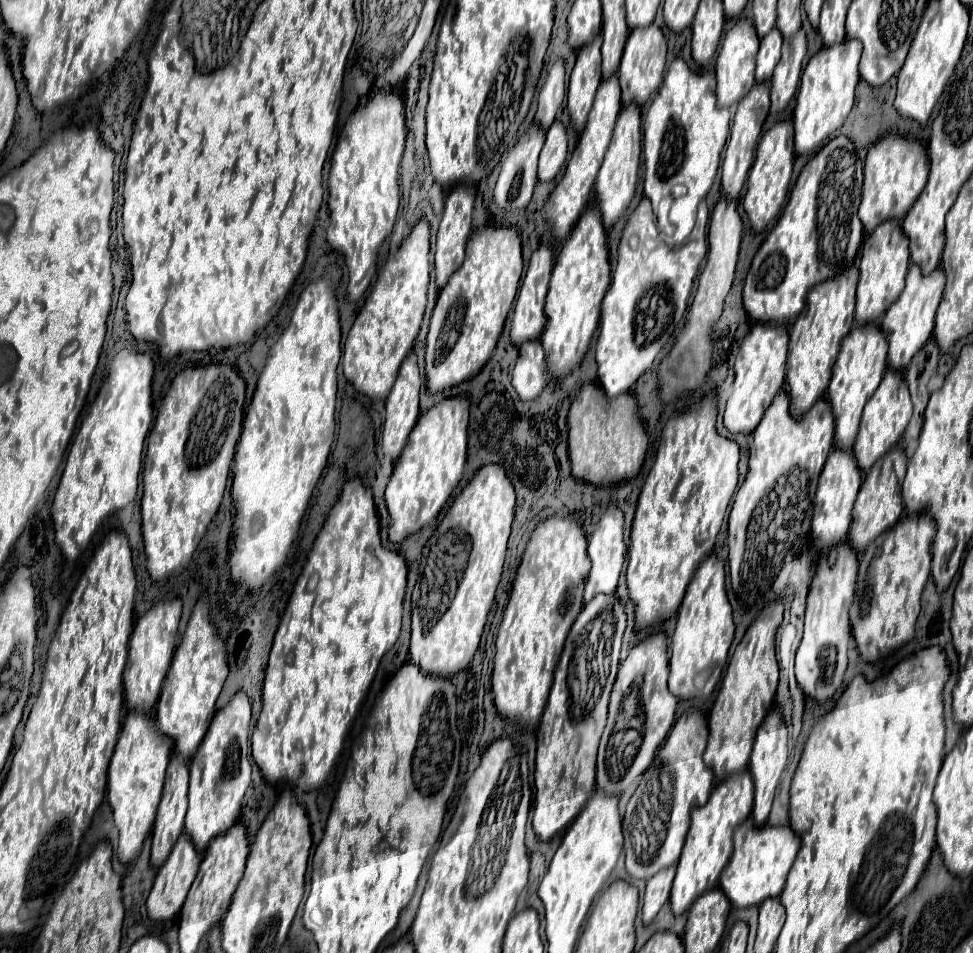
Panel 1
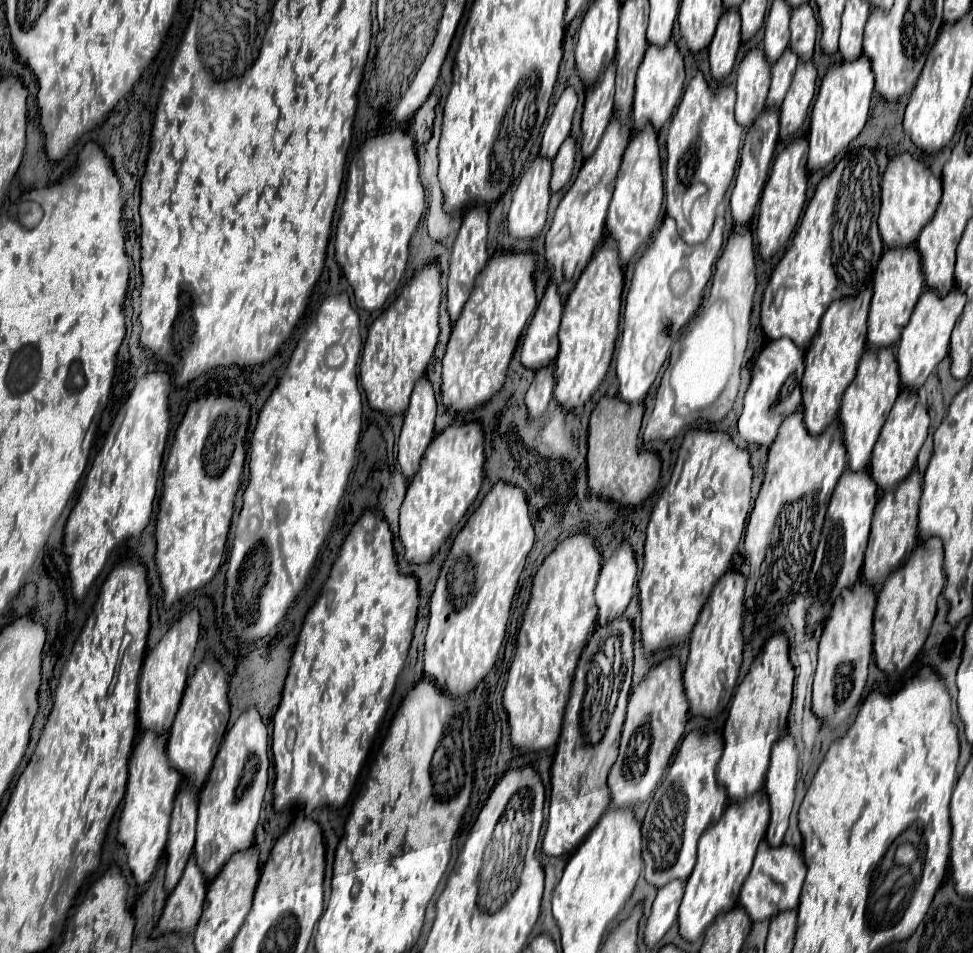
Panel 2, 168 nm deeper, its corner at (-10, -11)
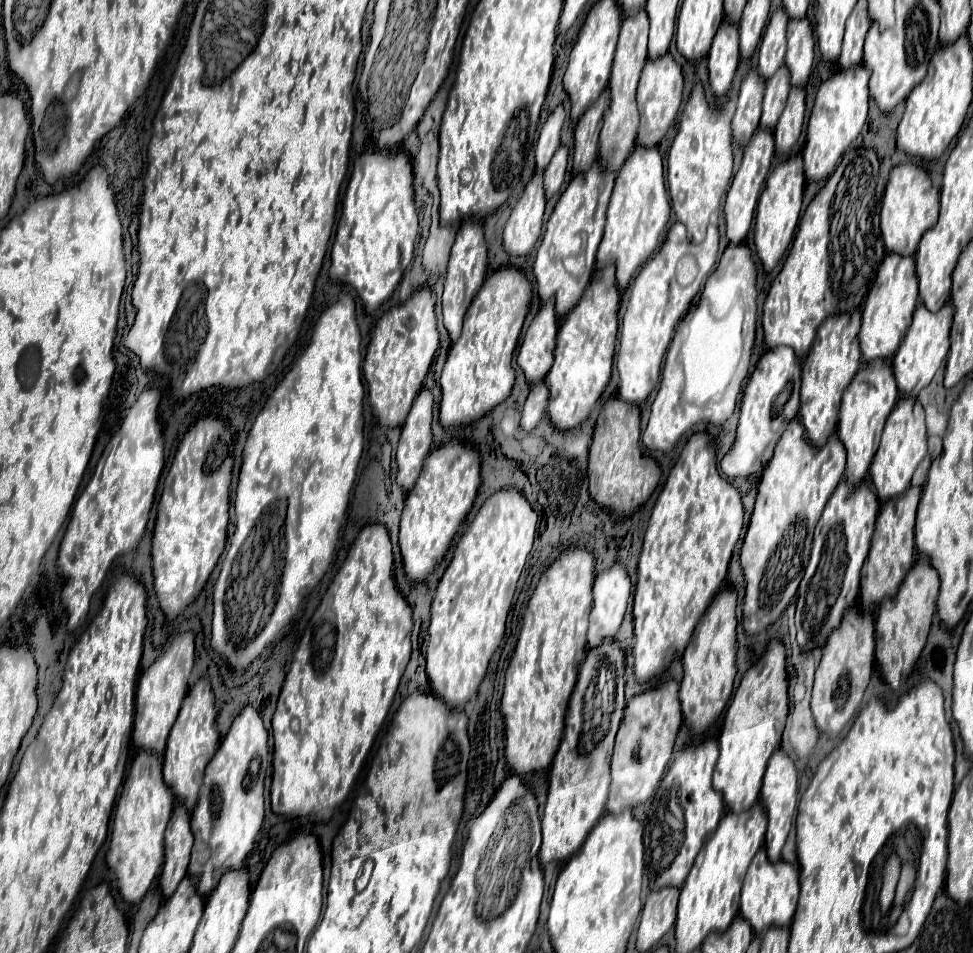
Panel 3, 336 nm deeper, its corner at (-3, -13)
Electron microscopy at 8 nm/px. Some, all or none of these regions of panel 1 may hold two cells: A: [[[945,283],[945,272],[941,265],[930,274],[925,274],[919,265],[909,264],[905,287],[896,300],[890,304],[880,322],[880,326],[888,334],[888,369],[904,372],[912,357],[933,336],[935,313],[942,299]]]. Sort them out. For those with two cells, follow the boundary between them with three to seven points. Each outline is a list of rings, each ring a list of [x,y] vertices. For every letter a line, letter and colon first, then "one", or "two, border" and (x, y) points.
A: one

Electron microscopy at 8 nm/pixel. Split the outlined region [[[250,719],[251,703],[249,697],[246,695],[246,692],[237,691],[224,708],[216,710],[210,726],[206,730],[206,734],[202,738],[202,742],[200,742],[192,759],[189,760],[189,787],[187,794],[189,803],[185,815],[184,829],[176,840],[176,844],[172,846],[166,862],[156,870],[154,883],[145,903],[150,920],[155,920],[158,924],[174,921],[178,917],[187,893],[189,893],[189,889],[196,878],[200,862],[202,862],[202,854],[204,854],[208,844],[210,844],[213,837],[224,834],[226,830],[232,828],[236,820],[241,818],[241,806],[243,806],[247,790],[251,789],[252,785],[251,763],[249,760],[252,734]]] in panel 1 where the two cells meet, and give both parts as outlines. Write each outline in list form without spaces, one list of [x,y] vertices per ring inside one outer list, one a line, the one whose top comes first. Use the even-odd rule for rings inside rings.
[[[244,691],[216,710],[210,726],[189,760],[188,810],[183,832],[192,839],[196,852],[204,854],[213,837],[224,834],[241,818],[245,794],[251,789],[250,738],[251,703]]]
[[[182,832],[176,840],[176,844],[172,846],[166,862],[155,872],[154,883],[145,903],[150,920],[162,924],[167,921],[174,921],[178,917],[187,893],[189,893],[189,889],[196,878],[200,862],[202,862],[202,855],[196,852],[192,839],[187,833]]]

